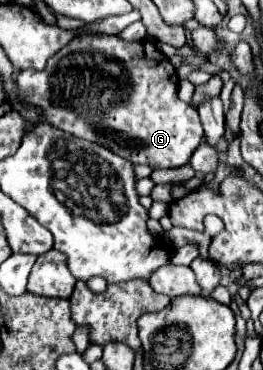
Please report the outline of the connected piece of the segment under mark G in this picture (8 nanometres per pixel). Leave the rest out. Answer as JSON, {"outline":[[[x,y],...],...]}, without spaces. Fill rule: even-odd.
{"outline":[[[79,35],[55,53],[43,71],[19,71],[17,89],[21,99],[43,109],[43,115],[51,125],[85,141],[107,145],[113,153],[131,159],[133,165],[145,163],[151,169],[187,165],[191,153],[203,141],[203,127],[197,109],[183,103],[177,95],[179,77],[175,67],[163,51],[149,41],[123,41],[117,35]],[[95,59],[115,59],[117,69],[95,67]],[[115,75],[127,75],[129,83],[121,83]]]}

